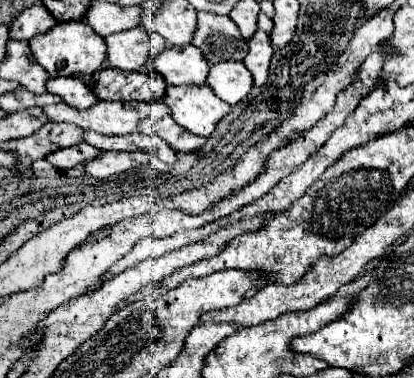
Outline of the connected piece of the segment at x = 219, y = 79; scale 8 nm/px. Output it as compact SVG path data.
M222 62L210 66L206 84L214 90L214 94L218 94L218 98L228 102L230 106L242 102L254 88L254 80L244 62Z

